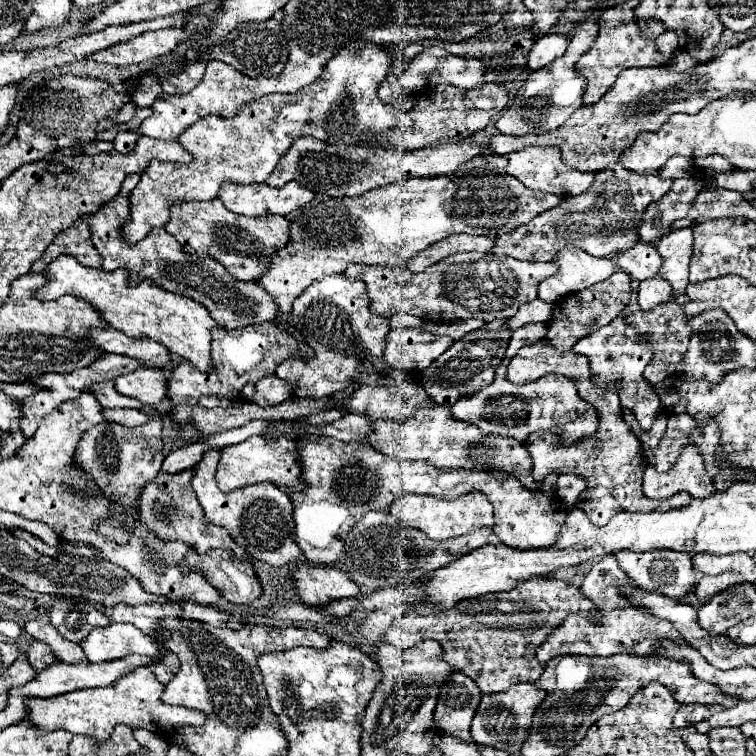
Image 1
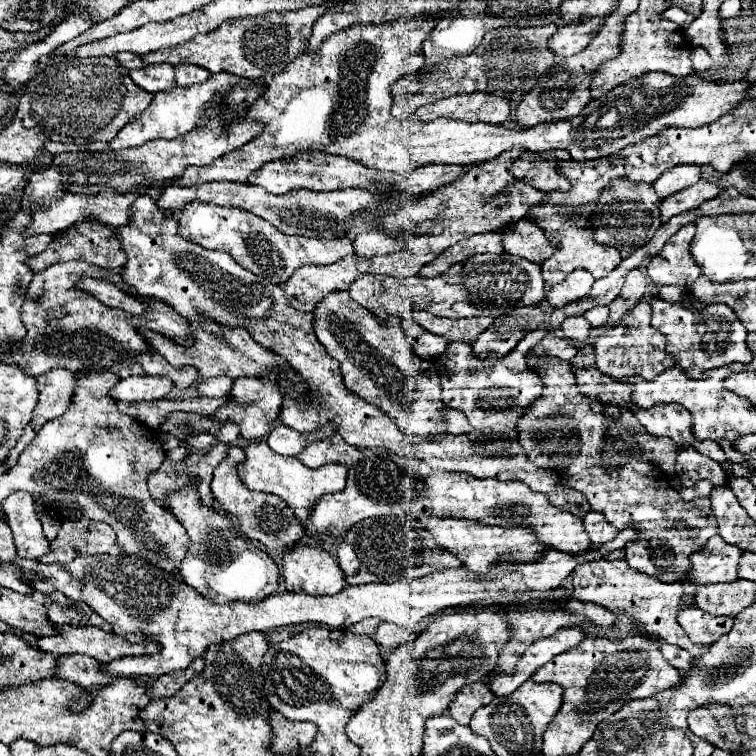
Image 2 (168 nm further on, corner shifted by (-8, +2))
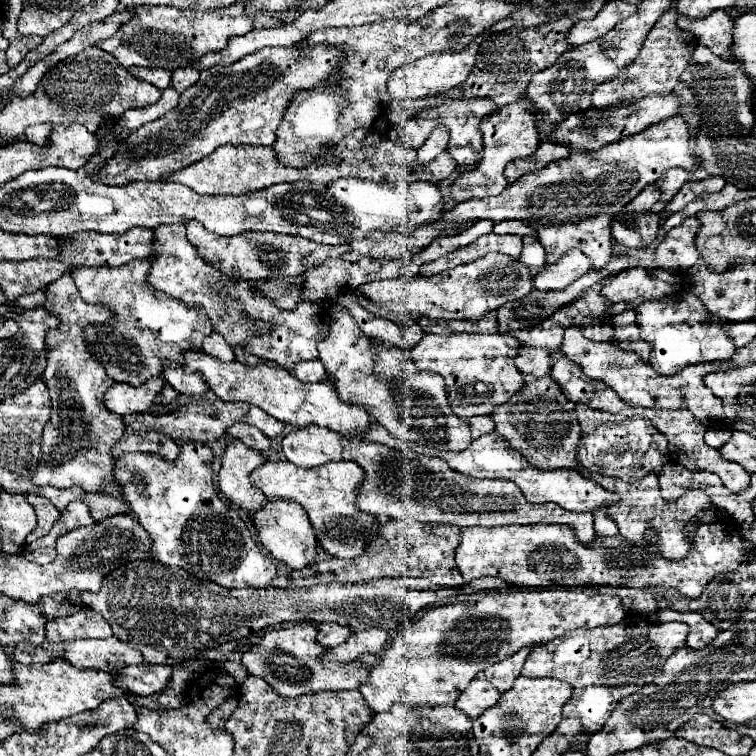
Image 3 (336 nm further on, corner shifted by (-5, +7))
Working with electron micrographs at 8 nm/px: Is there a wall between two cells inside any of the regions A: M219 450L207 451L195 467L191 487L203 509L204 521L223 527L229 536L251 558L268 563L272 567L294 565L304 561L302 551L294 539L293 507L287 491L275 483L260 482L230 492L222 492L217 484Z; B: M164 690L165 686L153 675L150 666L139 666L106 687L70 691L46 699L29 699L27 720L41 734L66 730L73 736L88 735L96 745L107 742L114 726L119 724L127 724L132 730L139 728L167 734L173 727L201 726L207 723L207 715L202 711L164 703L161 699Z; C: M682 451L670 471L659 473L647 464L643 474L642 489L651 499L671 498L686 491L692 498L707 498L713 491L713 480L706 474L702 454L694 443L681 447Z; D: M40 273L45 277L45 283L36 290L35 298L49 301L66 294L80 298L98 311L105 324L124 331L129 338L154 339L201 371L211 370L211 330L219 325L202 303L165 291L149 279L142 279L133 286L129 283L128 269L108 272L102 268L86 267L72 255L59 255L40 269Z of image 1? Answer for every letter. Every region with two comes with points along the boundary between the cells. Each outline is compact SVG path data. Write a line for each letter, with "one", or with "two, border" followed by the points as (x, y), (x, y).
A: one
B: one
C: one
D: one

